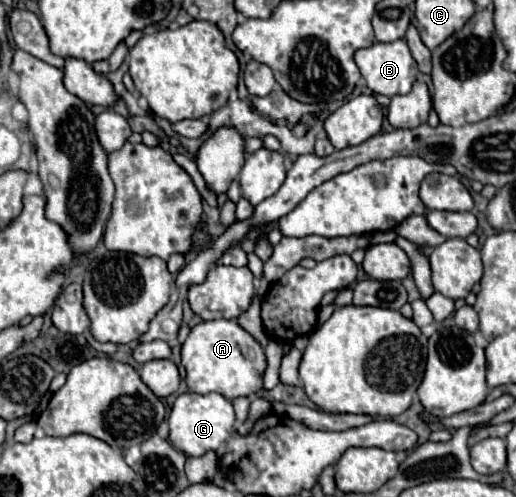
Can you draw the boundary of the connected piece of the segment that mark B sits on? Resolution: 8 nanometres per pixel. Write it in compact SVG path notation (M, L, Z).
M404 39L392 41L392 43L374 43L372 47L366 49L358 49L356 55L356 65L368 85L368 89L372 93L380 93L386 97L394 97L394 95L406 95L412 89L412 83L418 77L418 65L410 55L410 49L406 45Z

